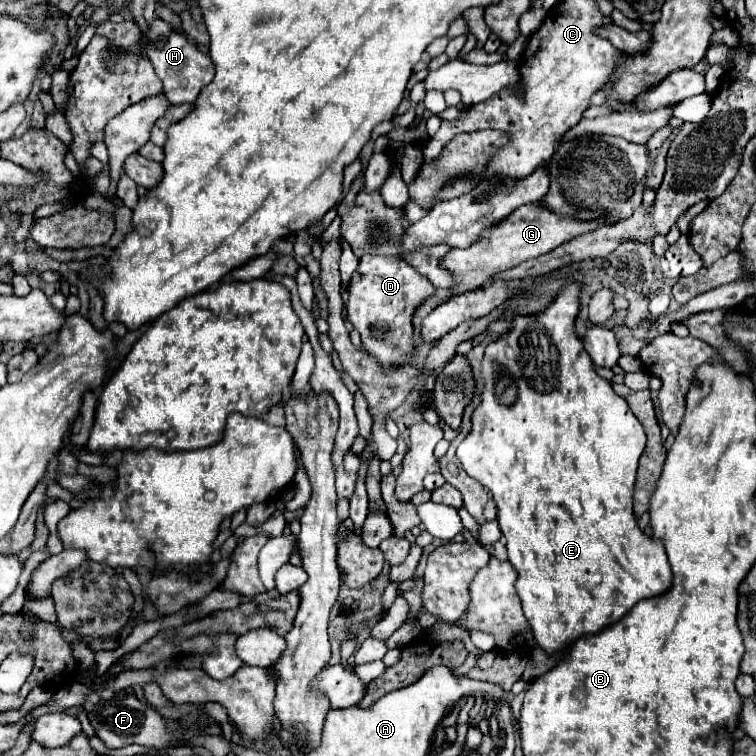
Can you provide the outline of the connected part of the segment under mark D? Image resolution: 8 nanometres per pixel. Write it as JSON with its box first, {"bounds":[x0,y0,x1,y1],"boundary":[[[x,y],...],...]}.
{"bounds":[348,256,436,366],"boundary":[[[364,256],[360,258],[358,270],[352,274],[348,284],[348,318],[360,332],[362,344],[382,366],[410,364],[414,346],[414,312],[426,298],[436,292],[432,282],[422,274],[416,274],[414,266],[408,266],[402,258],[388,256]]]}

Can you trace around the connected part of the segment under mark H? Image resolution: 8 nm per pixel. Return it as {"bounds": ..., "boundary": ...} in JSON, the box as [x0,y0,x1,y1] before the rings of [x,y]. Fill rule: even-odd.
{"bounds":[144,20,214,104],"boundary":[[[154,20],[148,32],[148,44],[144,46],[144,54],[152,60],[154,70],[164,84],[164,92],[170,104],[182,104],[182,102],[194,104],[200,90],[208,86],[214,78],[214,66],[210,56],[202,54],[184,32],[178,32],[164,20]]]}

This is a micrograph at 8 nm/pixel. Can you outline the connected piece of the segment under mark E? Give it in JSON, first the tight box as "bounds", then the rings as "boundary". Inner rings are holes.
{"bounds":[458,282,672,654],"boundary":[[[580,282],[566,284],[542,312],[528,314],[528,316],[514,316],[510,332],[502,336],[500,340],[494,340],[486,346],[486,352],[482,358],[482,380],[484,380],[484,392],[480,396],[482,400],[472,412],[470,434],[458,446],[458,460],[462,462],[466,474],[478,480],[494,496],[494,502],[498,508],[498,524],[506,538],[508,560],[518,572],[516,592],[522,600],[524,616],[528,618],[534,630],[534,638],[538,646],[544,648],[548,654],[554,654],[556,650],[566,648],[568,644],[572,644],[584,634],[600,632],[602,628],[620,620],[638,600],[658,596],[666,592],[672,584],[672,572],[670,572],[670,564],[668,564],[662,542],[648,538],[638,528],[634,512],[632,512],[632,490],[634,490],[634,480],[636,480],[638,458],[646,448],[644,426],[640,426],[640,420],[632,414],[628,402],[612,390],[612,384],[596,374],[594,364],[588,352],[584,350],[582,340],[576,334],[576,318],[580,312],[580,292],[582,292]]]}

